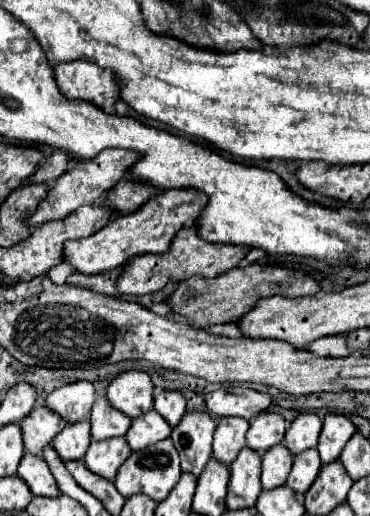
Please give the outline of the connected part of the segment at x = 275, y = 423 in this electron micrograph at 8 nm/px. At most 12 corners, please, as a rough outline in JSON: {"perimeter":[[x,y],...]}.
{"perimeter":[[260,413],[246,433],[246,445],[264,455],[286,433],[278,413]]}

